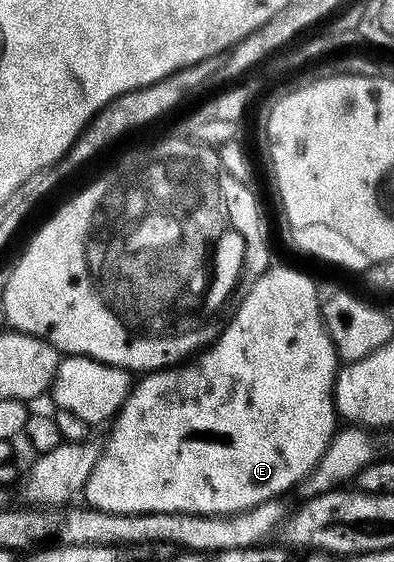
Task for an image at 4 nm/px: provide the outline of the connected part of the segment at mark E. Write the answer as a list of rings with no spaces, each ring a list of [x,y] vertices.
[[[276,266],[268,267],[264,272],[263,277],[259,279],[256,284],[250,285],[247,289],[247,296],[239,303],[235,310],[235,315],[227,321],[227,327],[215,337],[213,343],[206,350],[200,351],[194,358],[188,359],[186,362],[180,363],[178,366],[168,366],[166,368],[158,369],[154,372],[146,373],[142,377],[143,380],[132,387],[131,393],[127,396],[127,401],[123,403],[122,408],[119,409],[119,415],[114,417],[113,425],[115,429],[111,432],[111,437],[108,438],[107,444],[102,449],[102,456],[96,464],[96,468],[89,475],[88,482],[85,487],[86,503],[97,510],[105,510],[113,514],[145,514],[146,512],[188,512],[194,516],[229,516],[233,512],[244,512],[250,508],[256,508],[259,504],[263,504],[267,500],[273,500],[282,497],[283,492],[287,492],[290,488],[298,489],[303,481],[307,479],[307,475],[314,471],[315,467],[319,465],[319,460],[325,454],[325,450],[331,444],[334,438],[337,425],[337,413],[335,410],[335,378],[337,369],[340,367],[341,361],[335,354],[335,347],[329,338],[327,328],[323,325],[323,309],[321,307],[321,292],[315,289],[315,284],[303,272],[298,272],[295,268],[275,268]]]

